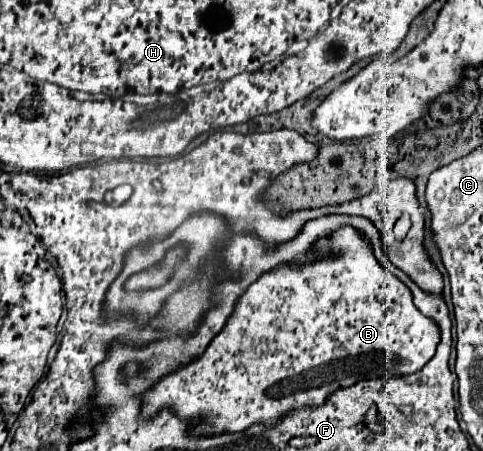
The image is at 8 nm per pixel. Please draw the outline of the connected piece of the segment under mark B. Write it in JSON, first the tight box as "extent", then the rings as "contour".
{"extent":[143,228,439,434],"contour":[[[341,228],[331,238],[317,242],[317,246],[325,246],[329,258],[301,268],[281,266],[253,282],[239,300],[227,326],[207,346],[203,358],[161,378],[145,392],[143,416],[153,416],[170,407],[179,416],[205,418],[205,422],[193,430],[195,434],[241,432],[255,422],[263,422],[265,426],[277,424],[277,418],[287,414],[287,410],[319,406],[331,390],[351,386],[359,380],[373,376],[387,378],[387,374],[403,376],[421,370],[435,354],[439,328],[417,312],[409,288],[381,268],[369,244],[361,240],[353,228]]]}

